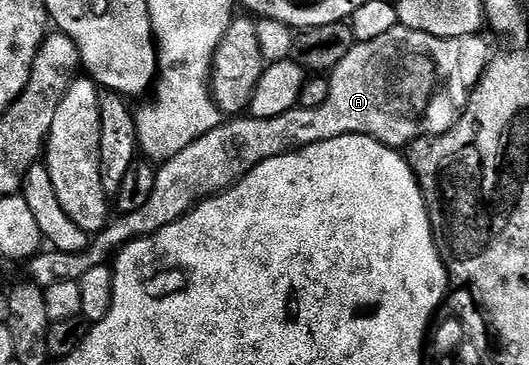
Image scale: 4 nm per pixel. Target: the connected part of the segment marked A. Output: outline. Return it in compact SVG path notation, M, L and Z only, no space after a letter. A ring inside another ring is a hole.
M395 27L384 35L379 35L372 42L353 44L352 50L331 70L326 81L326 96L318 107L313 109L294 108L282 115L274 115L274 119L258 119L251 115L245 116L245 121L240 119L225 120L217 129L202 135L198 140L192 141L190 147L186 147L178 155L174 155L159 166L156 173L156 182L152 185L152 193L147 194L146 200L140 206L137 213L121 216L120 221L113 220L95 234L89 248L83 253L57 253L44 251L31 258L32 277L37 281L37 286L47 287L58 281L79 282L91 269L103 266L104 256L115 254L124 248L129 241L135 241L138 237L147 237L156 233L162 227L166 227L171 221L183 217L193 205L220 193L229 185L245 177L251 169L261 165L263 161L269 161L275 157L281 157L283 153L299 151L307 145L317 145L330 139L338 139L346 135L362 135L372 137L375 141L382 142L389 147L407 147L413 141L422 141L426 137L440 137L446 131L456 126L464 108L460 106L460 89L444 89L444 73L452 69L448 65L448 57L452 53L460 53L460 57L468 57L468 49L456 49L456 45L436 45L436 38L430 35L420 34L418 31Z

